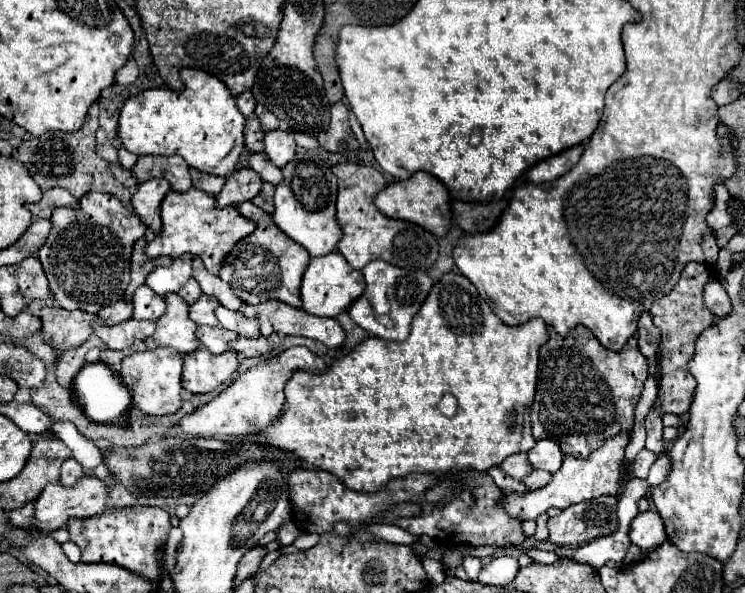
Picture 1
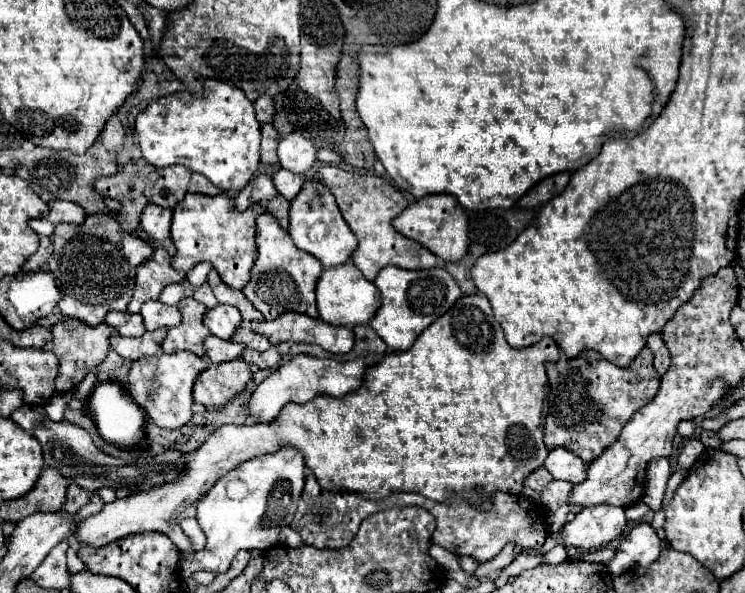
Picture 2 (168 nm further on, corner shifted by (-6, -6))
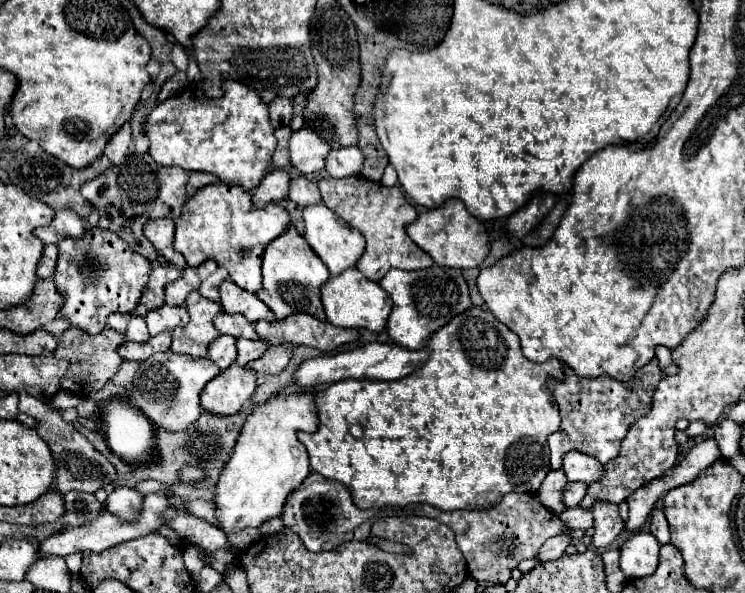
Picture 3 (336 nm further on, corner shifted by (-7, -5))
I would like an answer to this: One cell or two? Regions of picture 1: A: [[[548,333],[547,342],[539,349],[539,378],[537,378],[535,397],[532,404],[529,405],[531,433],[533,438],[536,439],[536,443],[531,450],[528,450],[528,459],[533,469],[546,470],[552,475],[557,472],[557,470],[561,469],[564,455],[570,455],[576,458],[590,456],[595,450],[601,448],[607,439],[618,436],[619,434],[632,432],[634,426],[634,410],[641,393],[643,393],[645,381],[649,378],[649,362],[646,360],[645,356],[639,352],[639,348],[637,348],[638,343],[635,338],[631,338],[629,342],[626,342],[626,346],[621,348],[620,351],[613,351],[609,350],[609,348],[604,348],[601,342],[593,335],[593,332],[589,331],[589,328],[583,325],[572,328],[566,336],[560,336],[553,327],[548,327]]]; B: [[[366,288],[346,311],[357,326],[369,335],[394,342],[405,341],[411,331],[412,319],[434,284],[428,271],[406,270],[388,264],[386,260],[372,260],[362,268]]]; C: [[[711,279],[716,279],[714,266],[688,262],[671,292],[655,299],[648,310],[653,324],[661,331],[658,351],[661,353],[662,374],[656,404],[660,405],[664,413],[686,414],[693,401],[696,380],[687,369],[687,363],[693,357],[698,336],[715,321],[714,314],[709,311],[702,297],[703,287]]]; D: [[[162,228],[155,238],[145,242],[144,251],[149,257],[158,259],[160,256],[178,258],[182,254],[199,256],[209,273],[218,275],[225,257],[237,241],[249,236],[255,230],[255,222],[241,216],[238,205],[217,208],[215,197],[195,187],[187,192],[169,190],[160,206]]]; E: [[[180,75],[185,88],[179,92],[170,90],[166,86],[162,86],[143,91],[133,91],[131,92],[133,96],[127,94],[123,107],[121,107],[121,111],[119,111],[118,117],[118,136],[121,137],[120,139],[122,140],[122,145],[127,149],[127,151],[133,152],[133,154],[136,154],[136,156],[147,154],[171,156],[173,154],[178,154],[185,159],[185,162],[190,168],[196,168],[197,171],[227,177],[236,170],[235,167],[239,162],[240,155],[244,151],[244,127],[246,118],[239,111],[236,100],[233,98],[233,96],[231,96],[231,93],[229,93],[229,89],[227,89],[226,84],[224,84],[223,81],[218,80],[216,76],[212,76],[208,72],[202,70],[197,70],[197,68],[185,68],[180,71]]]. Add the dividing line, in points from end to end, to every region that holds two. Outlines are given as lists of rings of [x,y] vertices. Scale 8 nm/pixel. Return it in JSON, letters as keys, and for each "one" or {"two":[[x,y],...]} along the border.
{"A":{"two":[[536,440],[539,438],[551,439],[563,455]]},"B":"one","C":"one","D":"one","E":"one"}

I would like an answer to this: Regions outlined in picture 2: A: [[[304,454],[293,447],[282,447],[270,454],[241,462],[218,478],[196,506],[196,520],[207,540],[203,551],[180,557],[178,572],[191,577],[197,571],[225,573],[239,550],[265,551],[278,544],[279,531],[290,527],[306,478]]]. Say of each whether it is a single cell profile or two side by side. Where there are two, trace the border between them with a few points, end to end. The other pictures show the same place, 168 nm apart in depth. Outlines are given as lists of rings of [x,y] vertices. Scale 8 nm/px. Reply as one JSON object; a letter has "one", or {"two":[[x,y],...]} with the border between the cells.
{"A":"one"}

